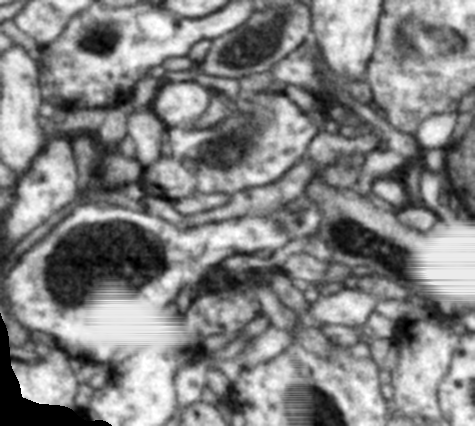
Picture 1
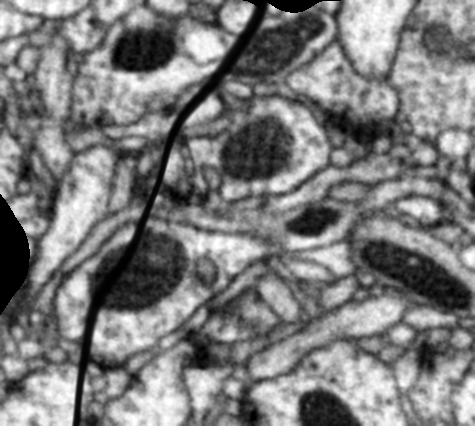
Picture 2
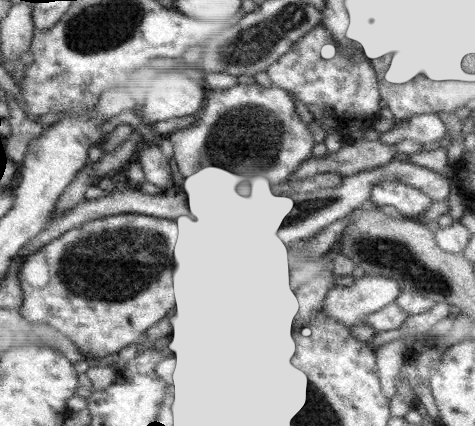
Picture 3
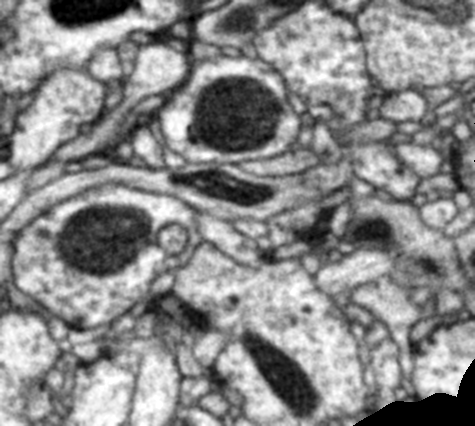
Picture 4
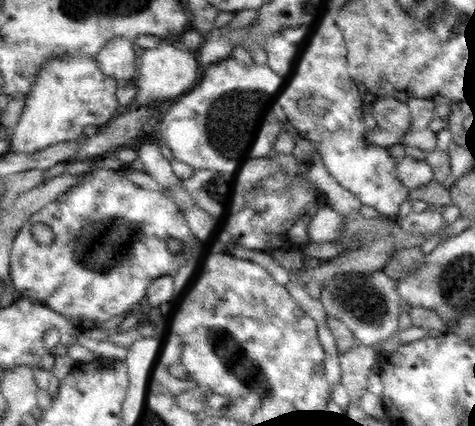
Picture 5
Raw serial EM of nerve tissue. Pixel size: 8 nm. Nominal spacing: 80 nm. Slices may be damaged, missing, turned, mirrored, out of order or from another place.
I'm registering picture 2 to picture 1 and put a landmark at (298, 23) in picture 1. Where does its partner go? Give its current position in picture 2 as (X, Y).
(318, 32)

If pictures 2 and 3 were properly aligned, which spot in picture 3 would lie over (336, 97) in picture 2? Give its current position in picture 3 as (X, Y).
(316, 87)

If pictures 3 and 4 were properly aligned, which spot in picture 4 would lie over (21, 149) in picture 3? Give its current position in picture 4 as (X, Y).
(9, 122)

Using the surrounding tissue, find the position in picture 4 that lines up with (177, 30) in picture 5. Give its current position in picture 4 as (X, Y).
(162, 22)

